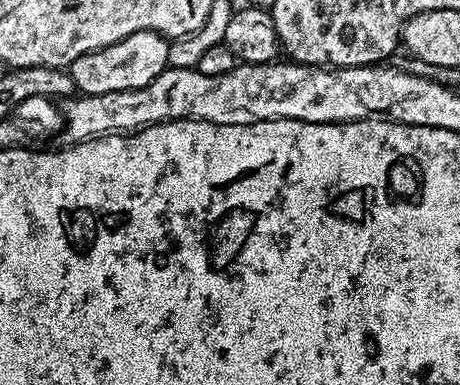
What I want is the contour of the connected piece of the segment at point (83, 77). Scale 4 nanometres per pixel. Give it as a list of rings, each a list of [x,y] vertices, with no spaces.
[[[149,30],[134,32],[114,44],[110,44],[95,52],[86,52],[86,56],[78,56],[66,68],[72,85],[81,95],[101,94],[102,92],[126,92],[134,88],[142,88],[154,80],[166,68],[168,61],[169,39],[160,34],[152,34]]]

